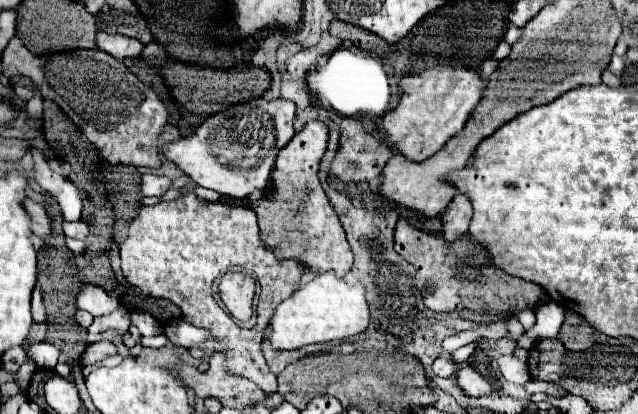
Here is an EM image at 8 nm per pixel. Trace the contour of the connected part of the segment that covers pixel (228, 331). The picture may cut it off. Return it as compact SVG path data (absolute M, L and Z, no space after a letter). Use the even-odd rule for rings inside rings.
M186 185L186 189L188 193L174 201L160 201L140 209L140 215L130 223L126 241L120 245L122 273L126 281L138 287L144 295L164 297L176 303L182 309L184 321L192 323L194 327L204 327L212 331L214 337L226 341L224 347L216 341L194 347L192 355L196 359L224 349L228 357L228 371L232 375L248 377L270 395L276 391L276 375L270 373L266 365L266 359L260 351L260 341L266 335L278 303L294 293L306 269L296 259L276 259L274 251L264 245L256 223L256 213L250 207L228 205L220 201L210 203L198 199L192 193L192 185ZM234 267L256 275L262 287L258 301L258 321L252 329L234 327L234 321L226 319L226 313L212 295L214 279L222 277Z

